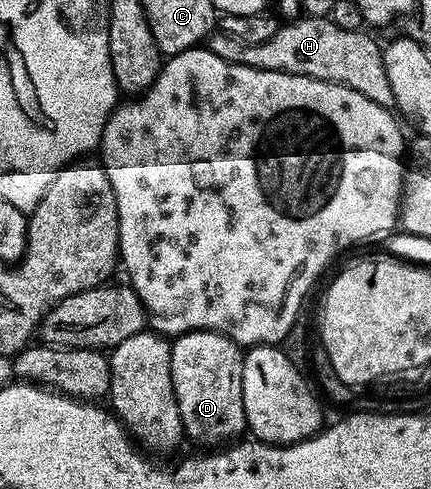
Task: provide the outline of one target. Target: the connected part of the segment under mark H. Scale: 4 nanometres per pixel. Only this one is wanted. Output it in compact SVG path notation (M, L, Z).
M309 16L280 26L271 38L254 42L251 46L230 34L214 32L208 39L208 48L216 56L241 66L335 82L368 96L368 100L376 104L387 108L394 106L392 84L388 84L388 72L384 72L382 46L376 39L369 38L365 29L345 30L329 17Z

